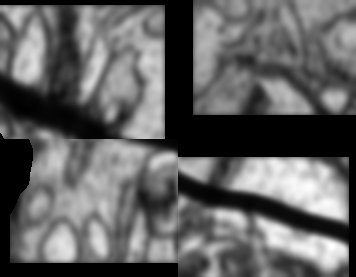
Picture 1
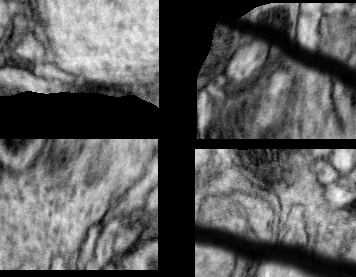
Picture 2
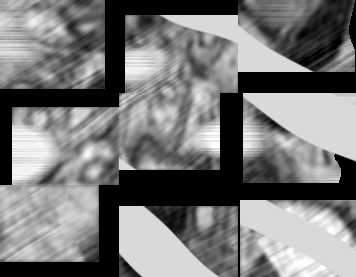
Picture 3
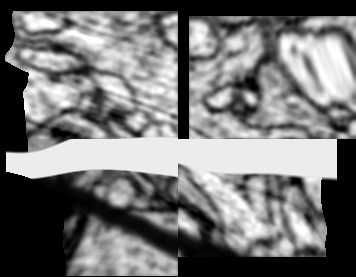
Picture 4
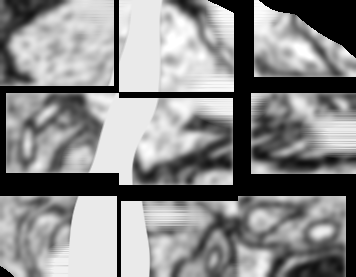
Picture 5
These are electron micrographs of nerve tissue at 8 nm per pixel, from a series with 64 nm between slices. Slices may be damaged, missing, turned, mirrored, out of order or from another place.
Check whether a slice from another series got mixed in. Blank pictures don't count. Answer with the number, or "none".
none

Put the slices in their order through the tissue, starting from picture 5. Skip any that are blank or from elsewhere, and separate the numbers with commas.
5, 3, 2, 4, 1

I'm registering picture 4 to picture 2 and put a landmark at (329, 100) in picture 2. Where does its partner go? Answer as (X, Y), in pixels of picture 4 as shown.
(222, 85)

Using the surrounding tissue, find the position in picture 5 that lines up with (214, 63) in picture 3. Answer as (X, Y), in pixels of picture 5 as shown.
(214, 227)

